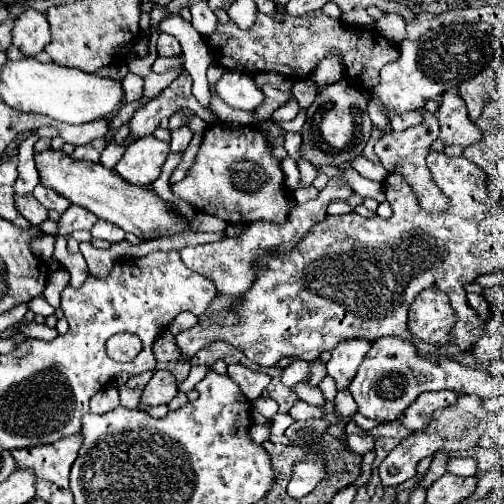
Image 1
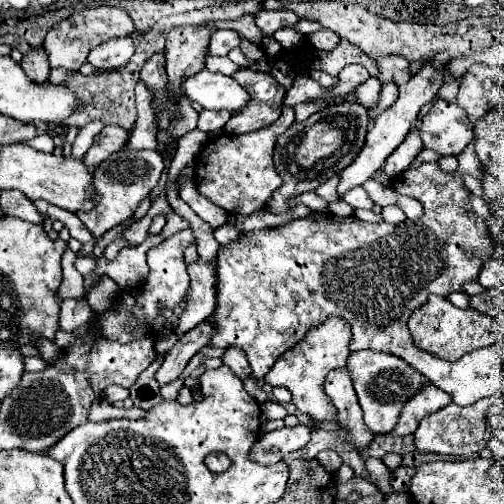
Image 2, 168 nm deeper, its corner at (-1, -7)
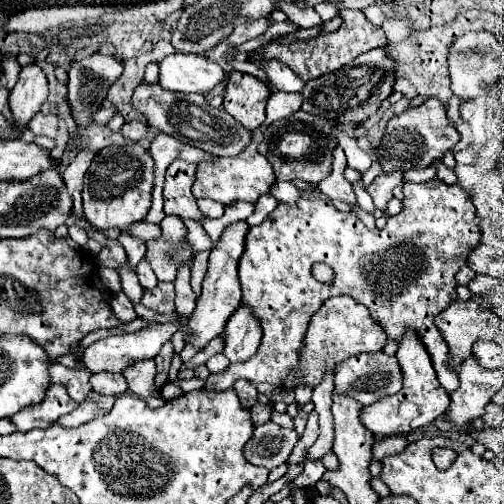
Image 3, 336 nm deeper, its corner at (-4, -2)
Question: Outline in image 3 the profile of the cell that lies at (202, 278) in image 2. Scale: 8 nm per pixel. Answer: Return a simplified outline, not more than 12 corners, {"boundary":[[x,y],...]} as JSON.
{"boundary":[[149,325],[85,349],[89,371],[123,373],[153,359],[179,327]]}

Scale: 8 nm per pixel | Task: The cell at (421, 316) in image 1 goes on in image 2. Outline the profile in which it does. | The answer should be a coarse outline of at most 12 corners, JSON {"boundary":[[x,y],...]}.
{"boundary":[[432,294],[408,320],[418,348],[458,360],[500,318]]}

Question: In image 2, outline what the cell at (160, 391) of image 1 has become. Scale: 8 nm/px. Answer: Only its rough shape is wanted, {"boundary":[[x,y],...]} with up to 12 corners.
{"boundary":[[208,320],[186,334],[164,356],[156,380],[174,382],[188,360],[208,344]]}

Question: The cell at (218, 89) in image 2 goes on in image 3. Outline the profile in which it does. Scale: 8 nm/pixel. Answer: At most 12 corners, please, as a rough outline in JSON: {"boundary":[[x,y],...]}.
{"boundary":[[195,53],[167,55],[159,85],[209,93],[221,67]]}

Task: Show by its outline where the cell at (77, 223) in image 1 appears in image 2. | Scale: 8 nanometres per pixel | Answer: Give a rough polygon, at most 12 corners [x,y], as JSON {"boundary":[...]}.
{"boundary":[[156,150],[114,152],[94,170],[96,208],[78,218],[100,238],[158,184]]}

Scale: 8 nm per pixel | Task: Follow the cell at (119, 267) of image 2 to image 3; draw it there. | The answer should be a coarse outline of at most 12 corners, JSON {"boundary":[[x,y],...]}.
{"boundary":[[163,219],[161,241],[147,243],[159,281],[175,281],[193,265],[183,219]]}

